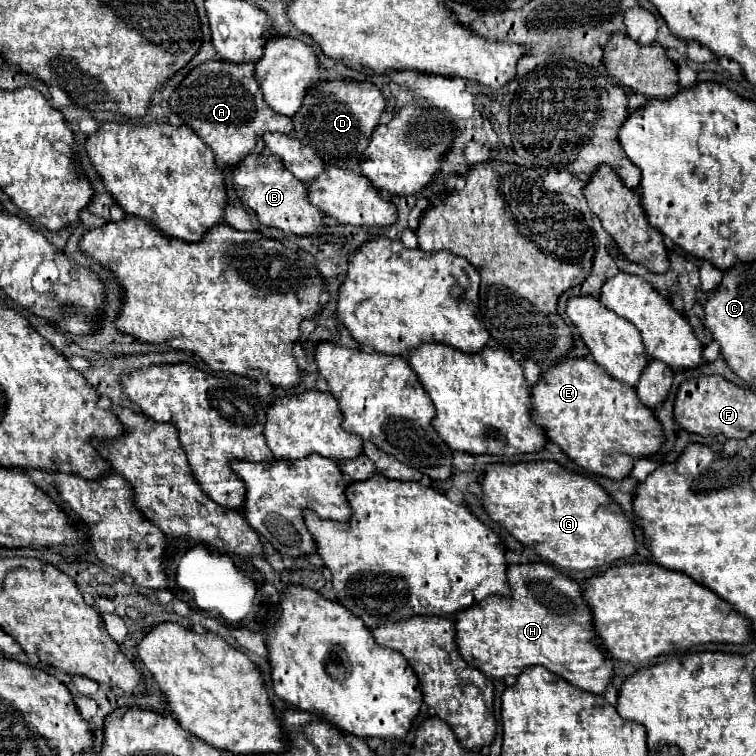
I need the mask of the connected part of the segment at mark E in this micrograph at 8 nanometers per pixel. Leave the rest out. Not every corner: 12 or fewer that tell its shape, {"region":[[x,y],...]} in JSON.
{"region":[[588,358],[532,386],[532,418],[612,480],[658,454],[660,420]]}

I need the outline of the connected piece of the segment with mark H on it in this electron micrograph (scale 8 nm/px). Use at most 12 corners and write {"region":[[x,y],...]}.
{"region":[[512,564],[510,598],[456,614],[488,678],[540,664],[592,694],[614,666],[580,584]]}

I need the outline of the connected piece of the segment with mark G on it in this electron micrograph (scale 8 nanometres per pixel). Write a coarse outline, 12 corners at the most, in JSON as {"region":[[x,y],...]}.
{"region":[[556,462],[494,464],[482,502],[564,570],[636,552],[634,522]]}

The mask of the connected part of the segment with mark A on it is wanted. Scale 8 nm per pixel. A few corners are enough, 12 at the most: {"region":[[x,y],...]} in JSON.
{"region":[[200,64],[170,108],[228,168],[292,134],[252,64]]}

